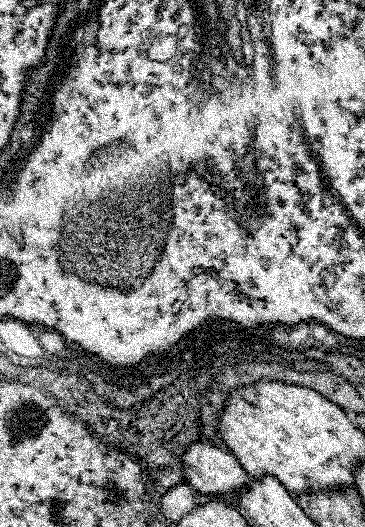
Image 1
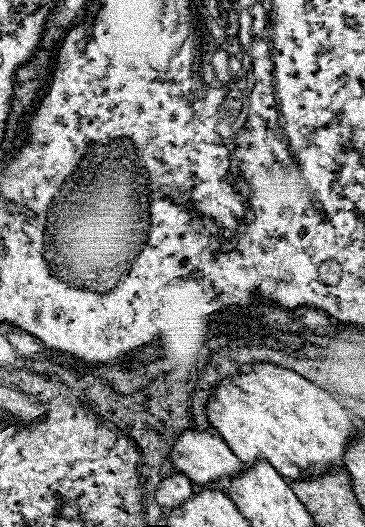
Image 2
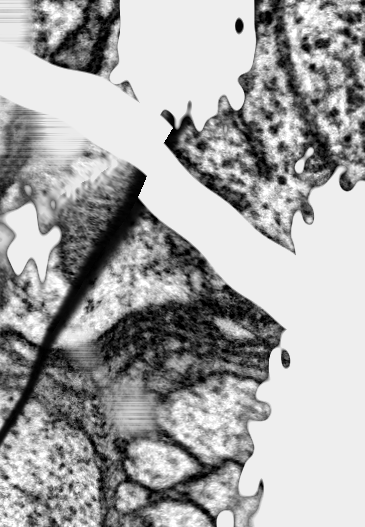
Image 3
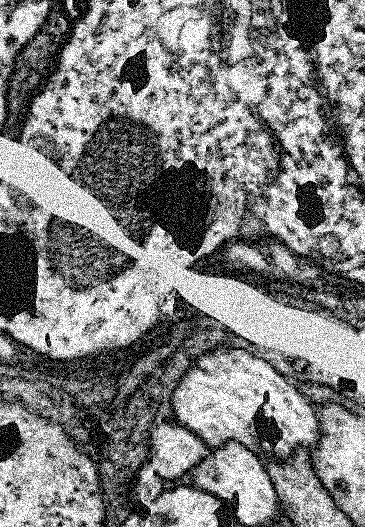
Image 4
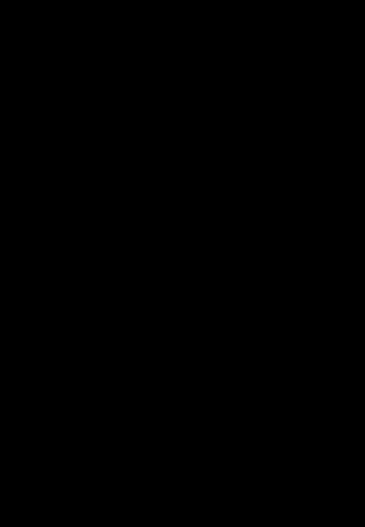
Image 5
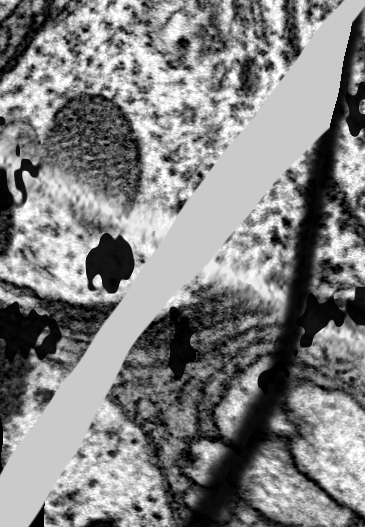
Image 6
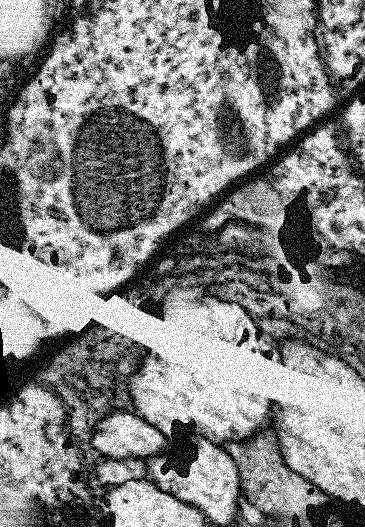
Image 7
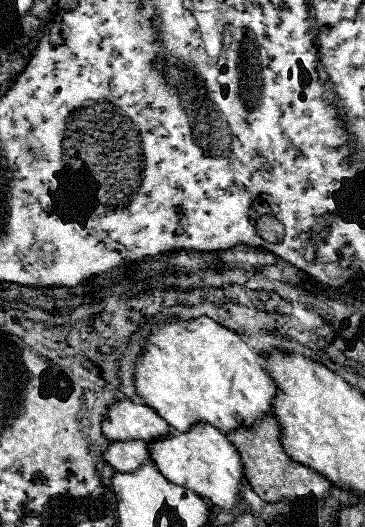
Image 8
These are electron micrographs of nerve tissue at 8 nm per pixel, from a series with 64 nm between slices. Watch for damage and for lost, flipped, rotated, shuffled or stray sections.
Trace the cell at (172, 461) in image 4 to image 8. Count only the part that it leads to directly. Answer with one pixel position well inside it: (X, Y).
(126, 422)

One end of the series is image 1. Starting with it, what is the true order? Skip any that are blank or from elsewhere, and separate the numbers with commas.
1, 2, 3, 4, 6, 7, 8

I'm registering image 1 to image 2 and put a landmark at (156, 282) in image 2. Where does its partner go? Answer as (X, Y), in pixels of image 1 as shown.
(176, 271)

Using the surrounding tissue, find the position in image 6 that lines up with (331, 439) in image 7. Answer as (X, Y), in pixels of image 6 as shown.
(345, 442)

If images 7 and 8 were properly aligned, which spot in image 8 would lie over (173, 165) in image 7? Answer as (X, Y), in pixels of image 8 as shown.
(156, 161)

